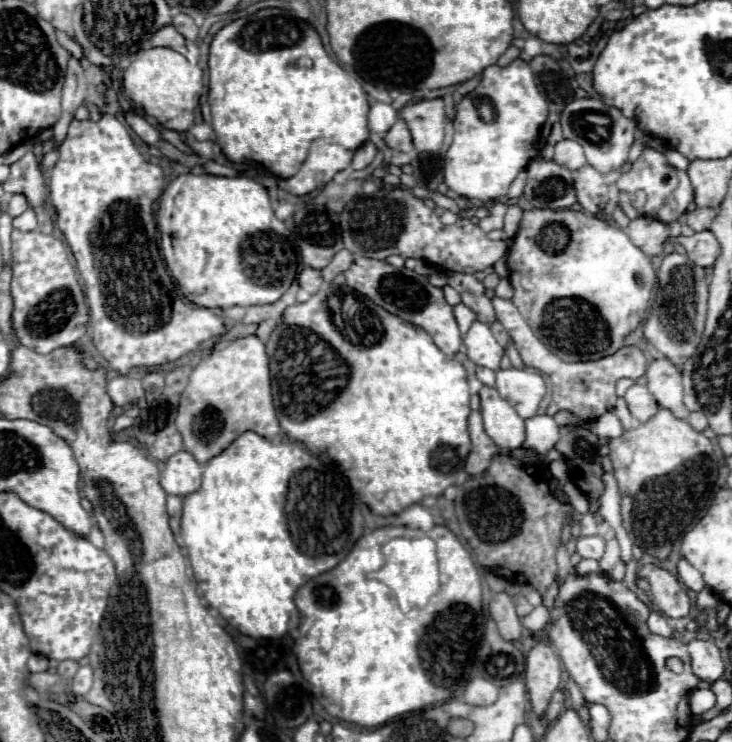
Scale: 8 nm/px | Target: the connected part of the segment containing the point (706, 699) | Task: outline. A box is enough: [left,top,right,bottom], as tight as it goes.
[690,687,716,713]

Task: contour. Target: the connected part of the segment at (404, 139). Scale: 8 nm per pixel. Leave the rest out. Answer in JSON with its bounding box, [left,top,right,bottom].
[384,119,414,153]

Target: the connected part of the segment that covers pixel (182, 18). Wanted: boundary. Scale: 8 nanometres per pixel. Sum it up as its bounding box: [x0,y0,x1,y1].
[172,13,198,41]

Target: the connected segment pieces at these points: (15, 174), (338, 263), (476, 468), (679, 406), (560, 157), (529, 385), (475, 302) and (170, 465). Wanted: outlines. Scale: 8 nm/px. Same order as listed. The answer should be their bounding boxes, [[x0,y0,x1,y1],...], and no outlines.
[[4,153,52,233],[322,249,352,281],[466,411,500,475],[646,359,690,419],[554,139,586,169],[496,367,546,419],[448,273,496,325],[160,451,202,497]]

